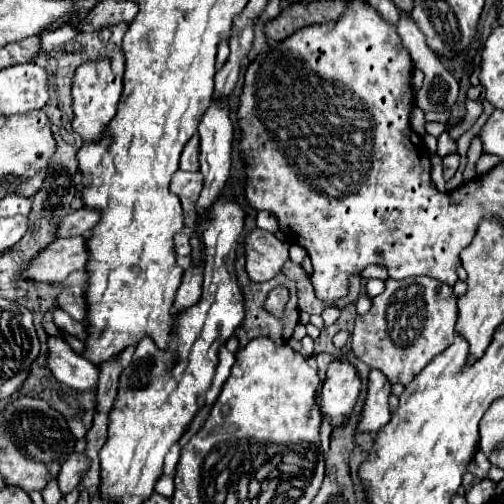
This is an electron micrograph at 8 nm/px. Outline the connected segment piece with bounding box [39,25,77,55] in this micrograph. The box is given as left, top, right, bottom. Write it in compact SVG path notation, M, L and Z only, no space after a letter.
M63 25L63 27L59 27L57 31L47 31L47 33L43 33L43 35L41 35L41 45L43 45L43 47L41 47L39 55L45 55L45 53L49 53L49 51L61 47L61 45L65 45L65 43L71 41L75 35L77 35L77 31L71 25Z

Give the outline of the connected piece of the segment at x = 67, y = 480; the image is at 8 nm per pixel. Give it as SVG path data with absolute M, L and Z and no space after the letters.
M73 453L63 465L61 465L61 471L57 475L57 481L59 481L59 489L61 489L61 495L67 495L71 493L83 479L85 471L87 471L87 465L89 465L89 459L85 459L83 453Z

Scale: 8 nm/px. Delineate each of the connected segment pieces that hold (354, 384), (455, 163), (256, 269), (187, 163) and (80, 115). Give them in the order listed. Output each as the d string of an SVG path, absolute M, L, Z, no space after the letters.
M345 361L331 363L327 371L327 379L319 391L317 403L321 405L321 413L331 417L333 429L345 423L345 415L349 415L351 407L359 397L361 379L353 365Z
M451 153L451 155L447 155L443 159L443 175L445 175L445 181L449 181L455 175L455 171L459 169L459 163L461 163L461 157L457 153Z
M253 229L245 237L247 273L253 281L269 281L289 259L289 243L279 241L273 233Z
M193 135L189 139L189 143L185 145L185 149L181 153L179 169L181 171L199 171L199 167L197 167L197 135Z
M97 59L87 61L77 67L73 83L71 83L71 95L73 95L73 129L85 139L85 141L97 141L101 139L105 127L117 113L117 103L123 91L123 79L111 71L109 59Z

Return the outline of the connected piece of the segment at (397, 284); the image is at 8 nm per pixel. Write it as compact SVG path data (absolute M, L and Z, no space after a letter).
M409 277L403 281L387 279L385 291L373 297L367 317L359 315L355 321L355 331L351 335L351 351L371 369L379 369L389 379L389 383L409 385L433 357L443 353L453 343L455 321L457 321L457 297L449 285L433 277Z

